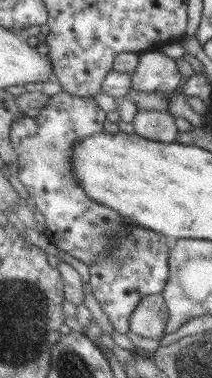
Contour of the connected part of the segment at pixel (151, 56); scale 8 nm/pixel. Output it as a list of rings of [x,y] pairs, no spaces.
[[[153,49],[140,55],[140,64],[132,74],[132,80],[136,91],[170,94],[182,86],[184,76],[180,74],[175,58]]]

